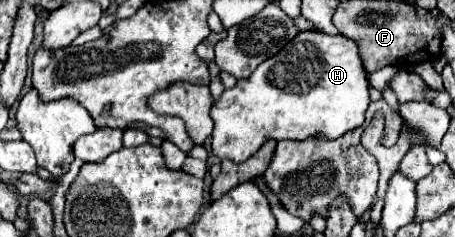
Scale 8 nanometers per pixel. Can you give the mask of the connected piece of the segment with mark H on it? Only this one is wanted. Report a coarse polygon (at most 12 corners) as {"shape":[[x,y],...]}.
{"shape":[[300,31],[212,105],[212,153],[336,139],[370,105],[360,47]]}

